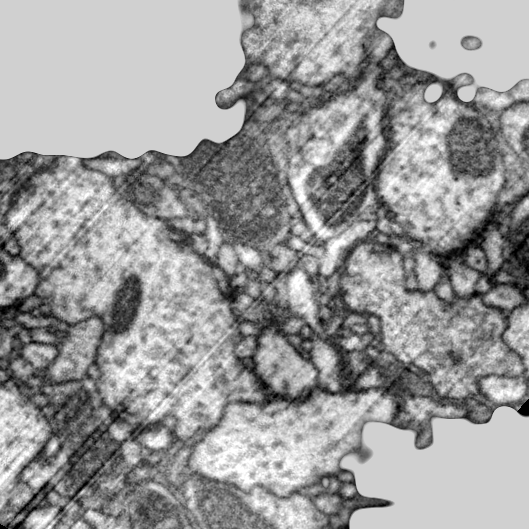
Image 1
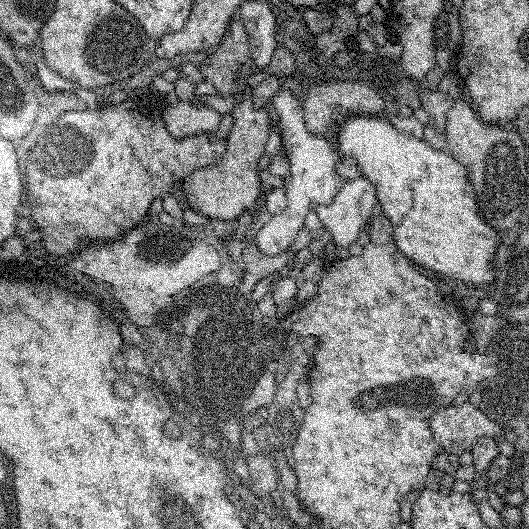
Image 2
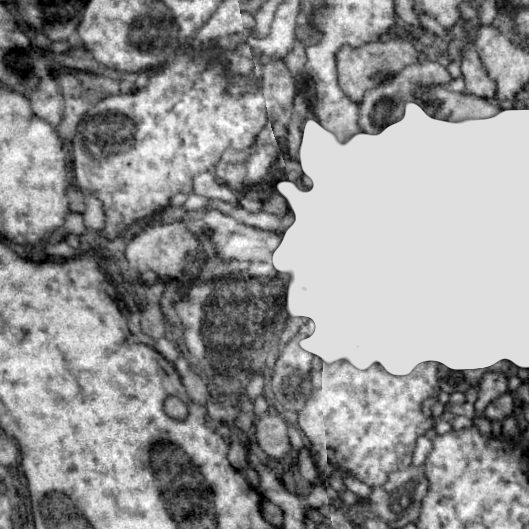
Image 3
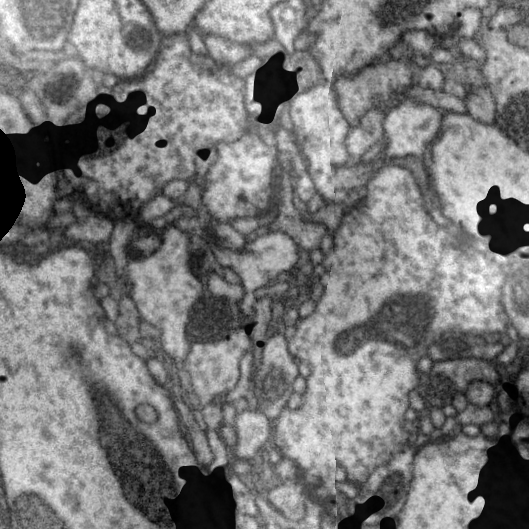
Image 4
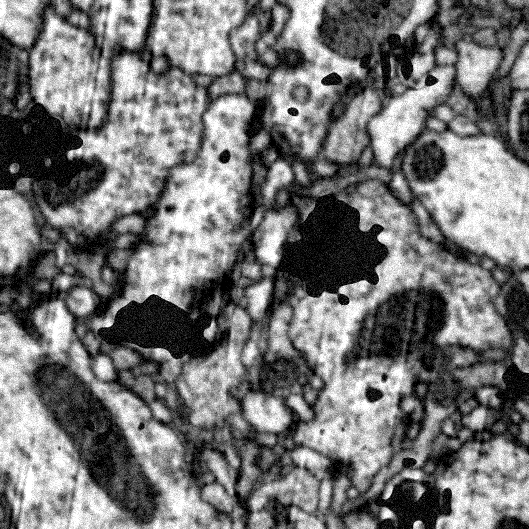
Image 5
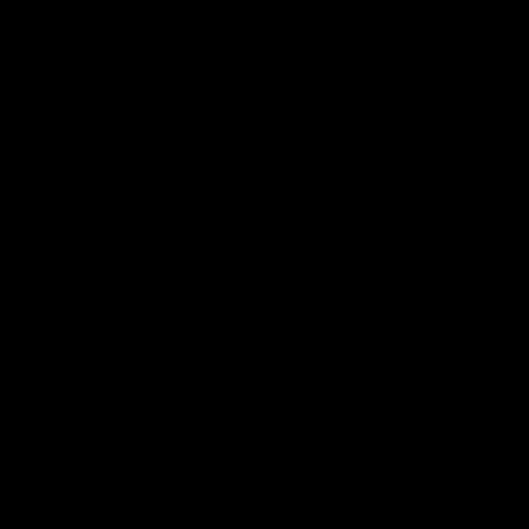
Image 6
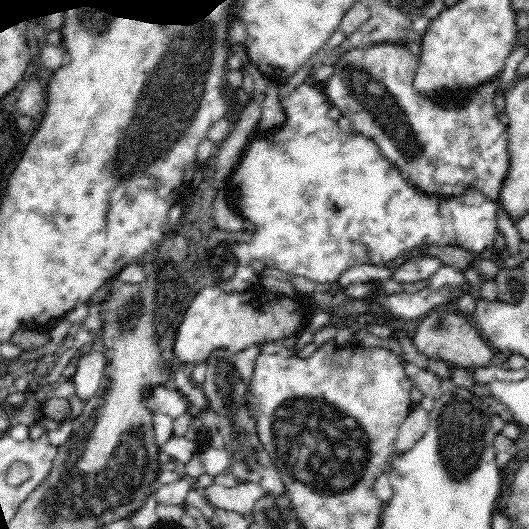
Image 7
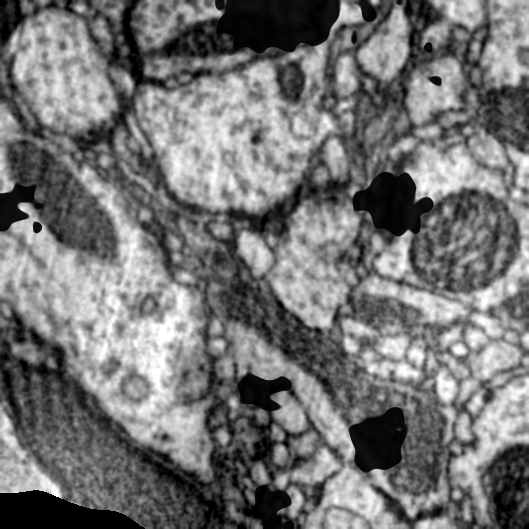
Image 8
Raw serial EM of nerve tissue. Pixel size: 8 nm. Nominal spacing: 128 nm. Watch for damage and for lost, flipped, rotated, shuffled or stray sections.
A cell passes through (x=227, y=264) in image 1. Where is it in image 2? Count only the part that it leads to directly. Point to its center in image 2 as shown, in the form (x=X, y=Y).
(x=268, y=308)

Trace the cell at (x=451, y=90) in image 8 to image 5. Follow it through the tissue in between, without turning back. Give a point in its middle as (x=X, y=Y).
(x=347, y=135)

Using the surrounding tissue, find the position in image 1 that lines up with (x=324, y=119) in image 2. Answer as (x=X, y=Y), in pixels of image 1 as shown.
(x=381, y=405)

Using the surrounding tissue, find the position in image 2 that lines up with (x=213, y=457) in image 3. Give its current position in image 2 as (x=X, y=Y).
(x=208, y=481)

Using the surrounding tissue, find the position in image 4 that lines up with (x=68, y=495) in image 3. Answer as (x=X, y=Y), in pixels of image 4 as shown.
(x=36, y=497)

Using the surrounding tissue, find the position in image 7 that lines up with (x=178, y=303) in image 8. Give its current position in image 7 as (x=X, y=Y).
(x=145, y=218)

